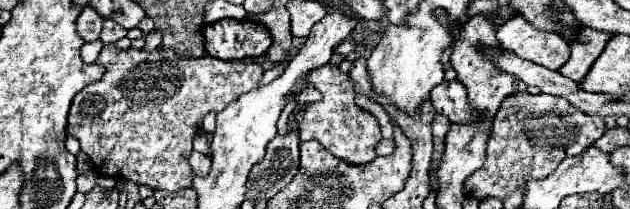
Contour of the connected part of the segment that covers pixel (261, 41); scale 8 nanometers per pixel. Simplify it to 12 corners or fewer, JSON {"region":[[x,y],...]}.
{"region":[[255,21],[209,23],[201,29],[211,57],[237,61],[271,45]]}

